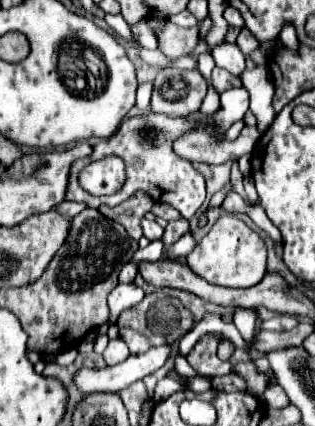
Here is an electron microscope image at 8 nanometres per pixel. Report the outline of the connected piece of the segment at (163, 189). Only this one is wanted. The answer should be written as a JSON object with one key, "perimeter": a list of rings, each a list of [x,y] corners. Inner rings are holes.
{"perimeter":[[[156,112],[144,114],[144,116],[132,116],[126,118],[122,122],[122,126],[118,128],[118,132],[110,138],[110,140],[100,140],[98,144],[92,146],[92,154],[84,156],[80,160],[76,160],[74,166],[70,166],[70,176],[68,176],[68,188],[66,188],[66,200],[72,202],[84,202],[84,204],[96,204],[96,208],[100,204],[106,206],[116,206],[120,202],[124,202],[126,198],[130,198],[132,194],[136,194],[138,190],[146,192],[154,202],[164,202],[172,208],[176,208],[180,212],[182,218],[190,220],[202,206],[204,196],[206,196],[206,188],[204,188],[204,176],[192,166],[192,162],[180,158],[174,150],[172,150],[172,142],[192,130],[200,130],[202,124],[198,124],[196,120],[190,118],[170,118],[170,116],[162,116]],[[106,154],[120,154],[120,158],[126,162],[126,184],[120,192],[112,194],[112,196],[92,196],[88,192],[84,192],[78,184],[78,174],[82,170],[82,166],[88,166],[94,160],[104,158]]]}

